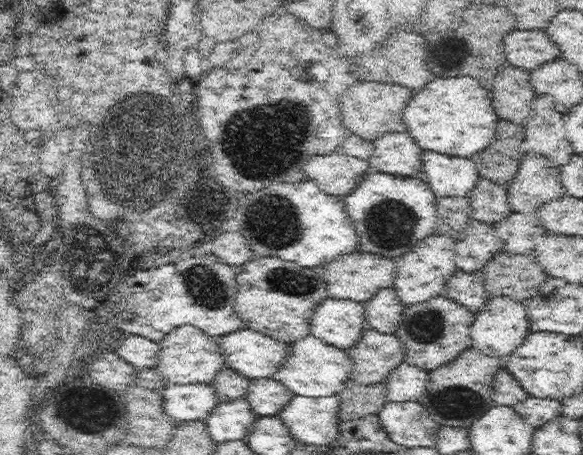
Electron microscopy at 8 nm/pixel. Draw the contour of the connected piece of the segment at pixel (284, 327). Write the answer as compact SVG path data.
M255 257L236 271L238 292L235 311L247 323L247 328L292 344L311 334L309 328L315 310L329 299L325 268L306 269L296 262L277 257Z

